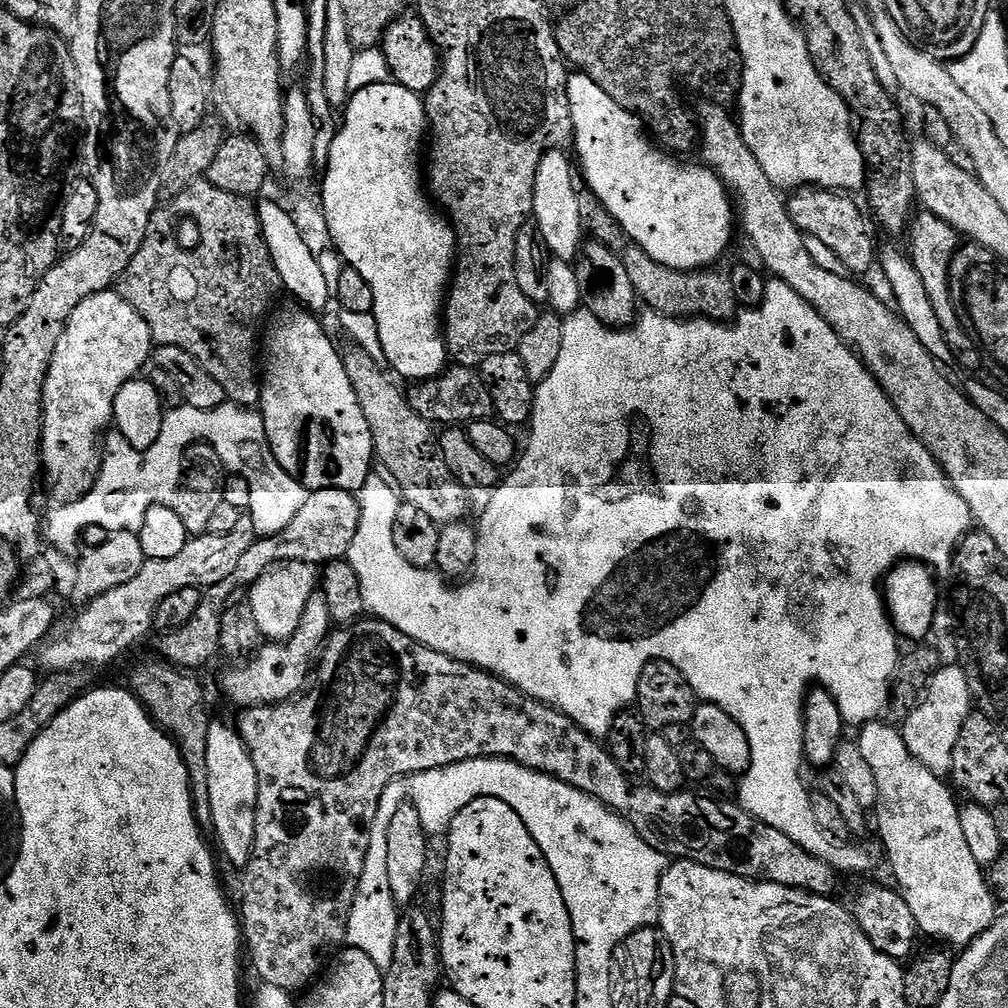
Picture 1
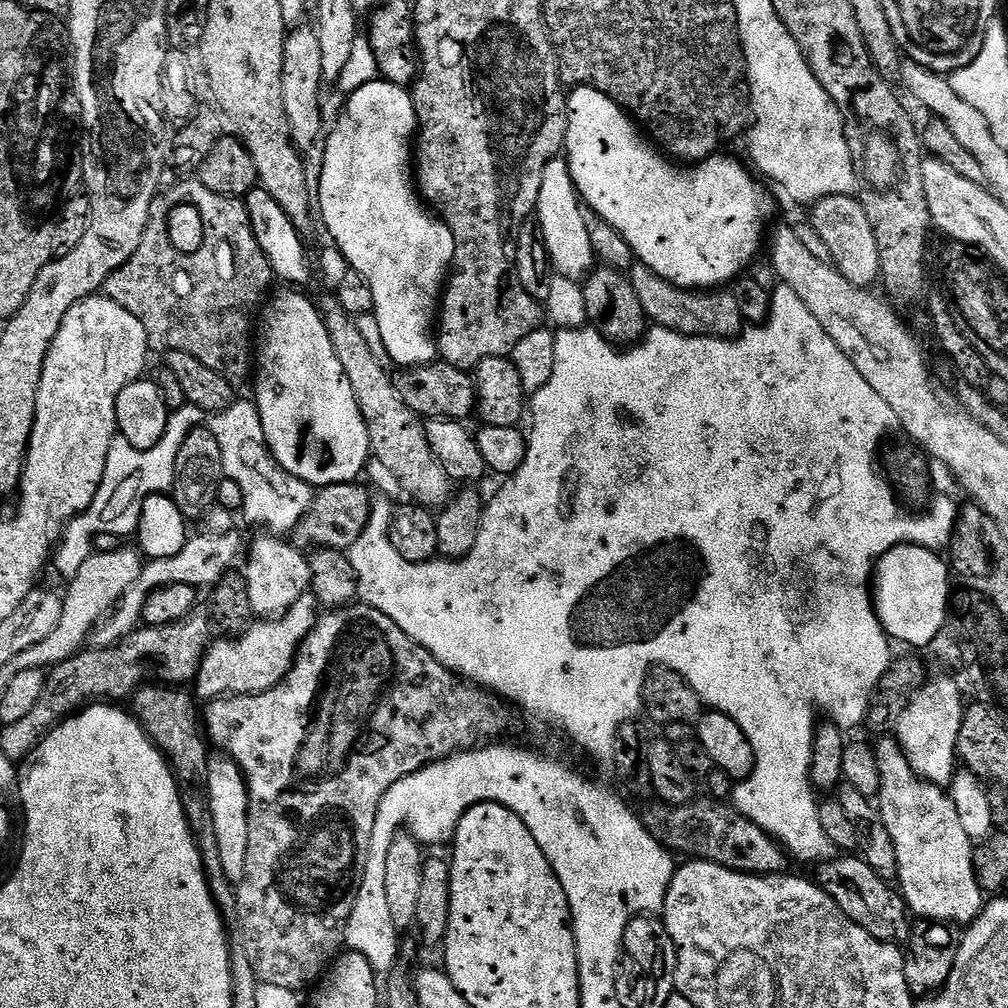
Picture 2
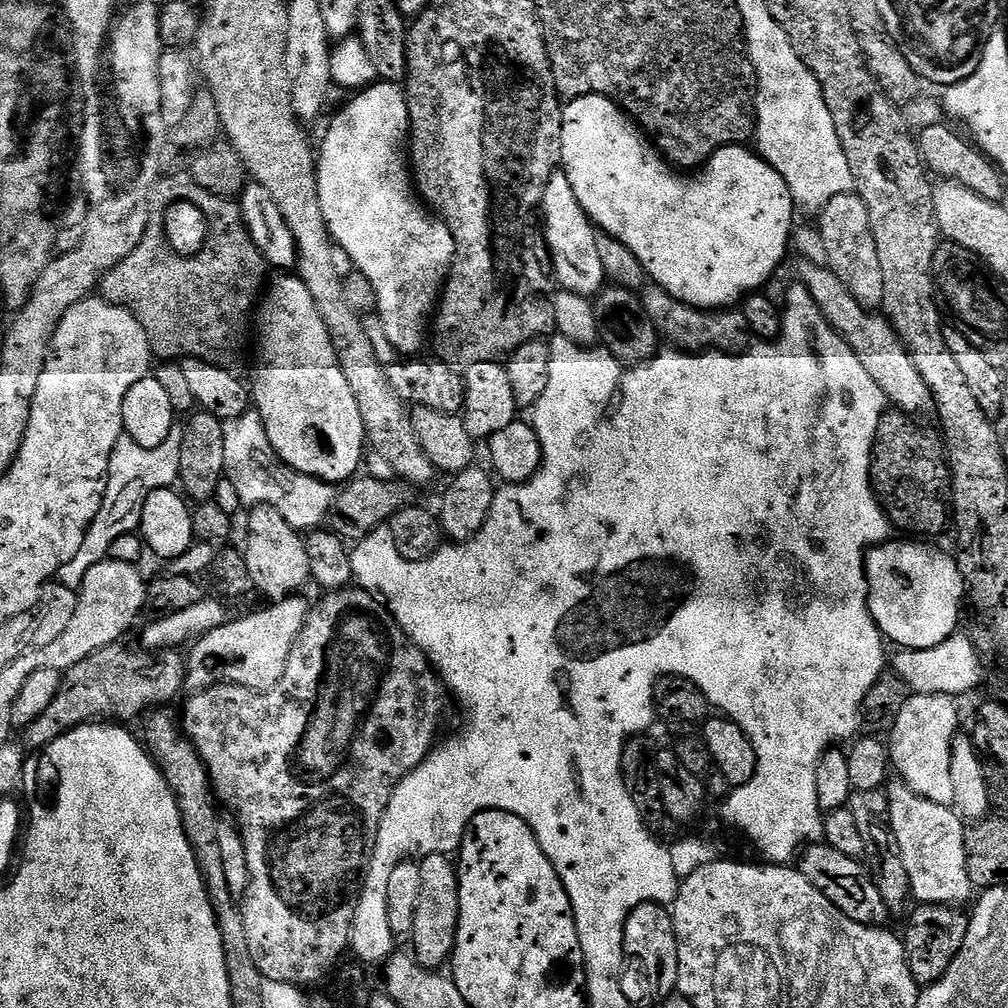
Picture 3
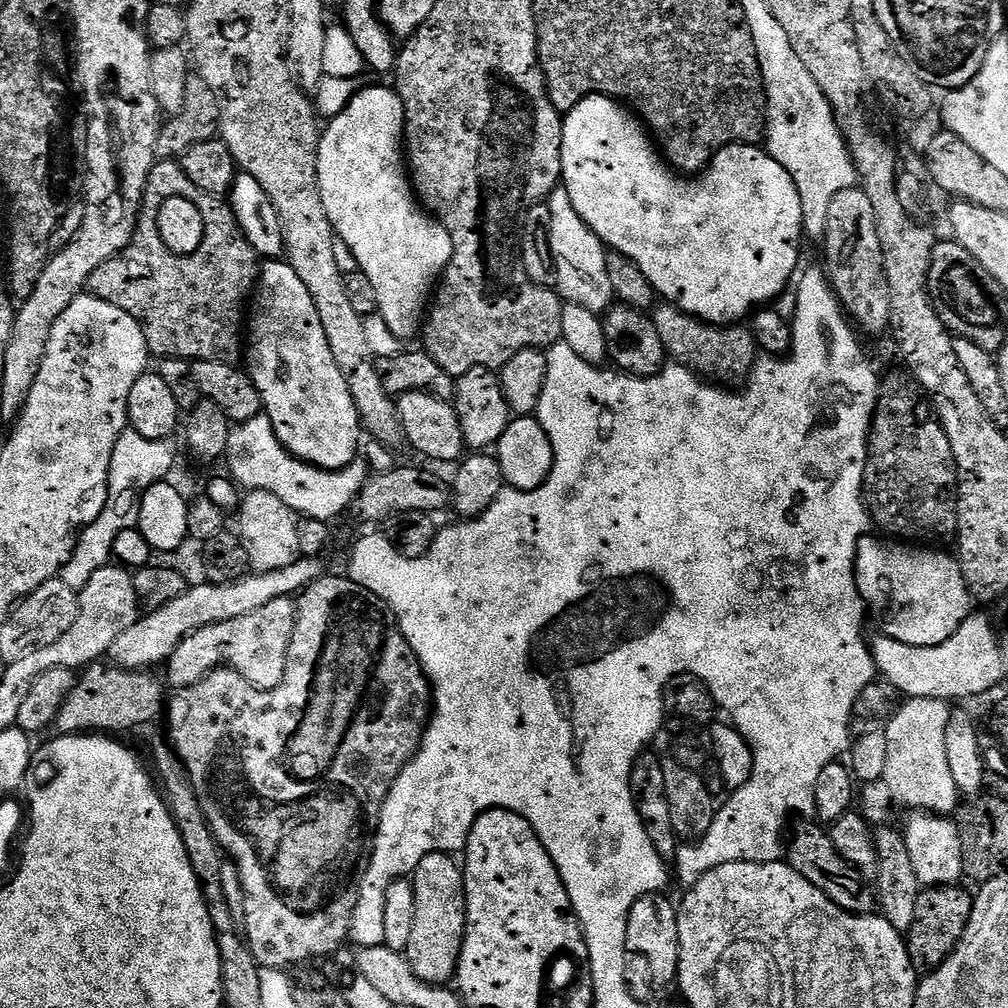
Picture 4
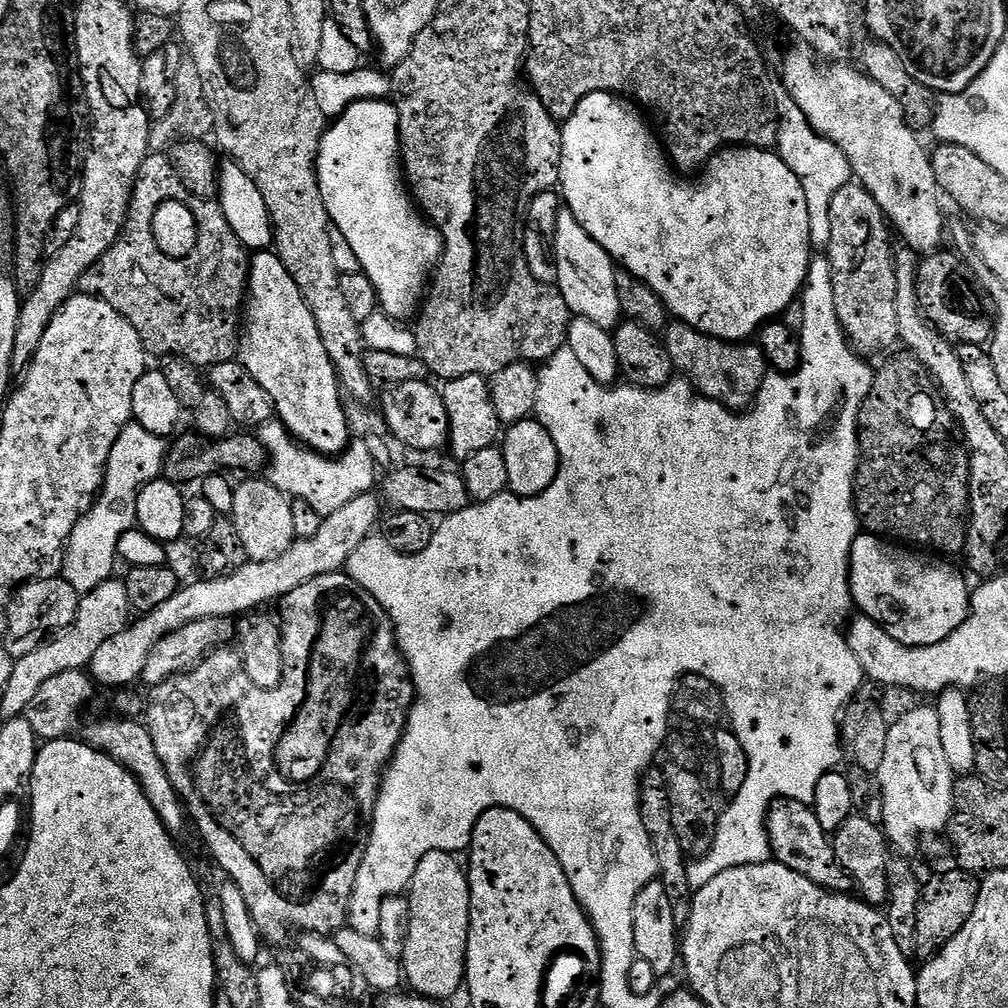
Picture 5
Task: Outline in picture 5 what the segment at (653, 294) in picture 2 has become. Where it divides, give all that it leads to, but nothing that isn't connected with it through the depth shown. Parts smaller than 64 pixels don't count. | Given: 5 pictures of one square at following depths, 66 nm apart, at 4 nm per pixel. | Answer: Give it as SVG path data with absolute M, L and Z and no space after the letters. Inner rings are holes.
M669 323L666 329L666 347L673 369L680 371L681 368L684 371L681 372L683 379L689 380L693 388L706 398L733 410L751 408L765 376L770 371L770 365L765 360L759 343L719 340L702 334L689 324Z

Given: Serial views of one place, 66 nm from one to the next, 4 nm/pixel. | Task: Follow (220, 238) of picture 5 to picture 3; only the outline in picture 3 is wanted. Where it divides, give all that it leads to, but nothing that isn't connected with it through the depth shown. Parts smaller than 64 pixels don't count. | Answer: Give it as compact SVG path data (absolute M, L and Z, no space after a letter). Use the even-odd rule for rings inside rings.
M187 175L166 176L157 179L156 187L152 190L148 201L148 228L142 242L138 242L129 256L122 258L118 266L111 268L101 278L99 295L108 303L124 308L134 314L134 318L138 318L142 330L146 330L153 357L164 362L179 362L189 356L219 368L239 369L240 359L244 356L244 339L250 336L250 317L266 284L264 255L258 246L254 246L235 199L224 200L210 194ZM173 201L196 204L208 222L208 239L196 256L180 256L172 250L164 236L164 212Z

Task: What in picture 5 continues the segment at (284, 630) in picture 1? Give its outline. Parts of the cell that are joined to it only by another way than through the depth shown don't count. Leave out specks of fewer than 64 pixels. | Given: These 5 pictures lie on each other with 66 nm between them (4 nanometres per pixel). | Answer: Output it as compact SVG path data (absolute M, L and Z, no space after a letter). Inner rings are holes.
M244 478L241 480L244 481L235 485L234 510L230 514L230 519L233 526L238 530L238 538L242 538L242 546L246 546L246 554L249 561L269 560L270 558L278 558L282 554L286 554L286 550L290 550L290 546L297 541L294 532L291 499L288 493L275 488L272 481L267 478Z

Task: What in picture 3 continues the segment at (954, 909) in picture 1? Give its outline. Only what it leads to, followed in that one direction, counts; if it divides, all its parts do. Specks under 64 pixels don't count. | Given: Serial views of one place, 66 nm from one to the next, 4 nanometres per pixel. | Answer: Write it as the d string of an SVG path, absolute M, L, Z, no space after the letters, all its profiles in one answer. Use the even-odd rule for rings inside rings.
M899 778L887 785L887 792L886 819L902 849L906 874L910 874L912 896L921 904L967 905L967 900L973 899L974 889L966 866L965 821L949 805L922 798Z

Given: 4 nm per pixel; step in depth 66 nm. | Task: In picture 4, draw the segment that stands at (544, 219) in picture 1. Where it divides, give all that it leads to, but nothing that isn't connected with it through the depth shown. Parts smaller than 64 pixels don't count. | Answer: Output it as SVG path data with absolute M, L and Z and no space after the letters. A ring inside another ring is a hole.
M557 186L552 195L547 197L550 226L550 250L552 251L552 266L556 270L554 287L561 301L578 306L586 306L586 310L603 314L612 307L614 297L610 278L606 275L606 246L582 222L578 210L574 210L574 202L570 202L570 194L562 186Z

